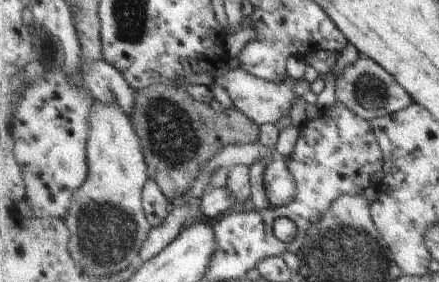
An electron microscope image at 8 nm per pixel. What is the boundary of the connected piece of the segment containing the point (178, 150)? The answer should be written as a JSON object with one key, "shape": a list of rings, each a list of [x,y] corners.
{"shape":[[[155,80],[148,88],[135,92],[136,111],[132,125],[140,136],[150,179],[155,179],[164,195],[174,203],[196,183],[209,161],[229,145],[248,145],[259,141],[261,126],[240,110],[216,113],[209,104],[200,103],[185,89]]]}

